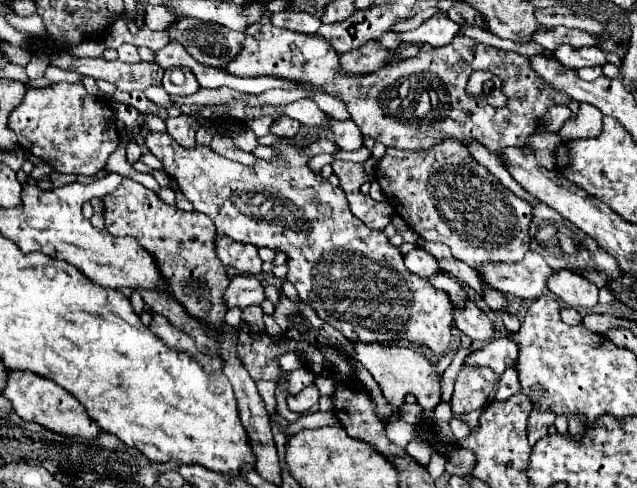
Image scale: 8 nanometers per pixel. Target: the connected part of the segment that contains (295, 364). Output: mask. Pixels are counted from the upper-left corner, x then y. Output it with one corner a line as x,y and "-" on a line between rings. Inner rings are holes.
293,352
283,354
277,362
279,362
279,366
281,366
285,372
293,372
293,370
301,368
301,356
299,356
299,354
293,354

